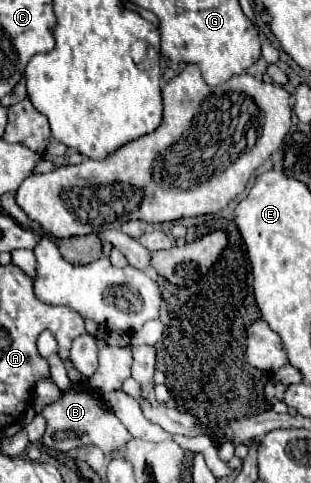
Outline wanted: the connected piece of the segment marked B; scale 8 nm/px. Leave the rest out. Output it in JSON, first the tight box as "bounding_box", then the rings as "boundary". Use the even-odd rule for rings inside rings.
{"bounding_box":[40,383,132,455],"boundary":[[[70,383],[70,387],[62,391],[56,401],[44,405],[40,415],[46,419],[46,431],[42,435],[42,443],[56,451],[72,451],[86,445],[94,445],[102,449],[104,455],[112,455],[124,451],[126,443],[132,439],[122,421],[104,405],[100,393],[96,393],[90,387]]]}

